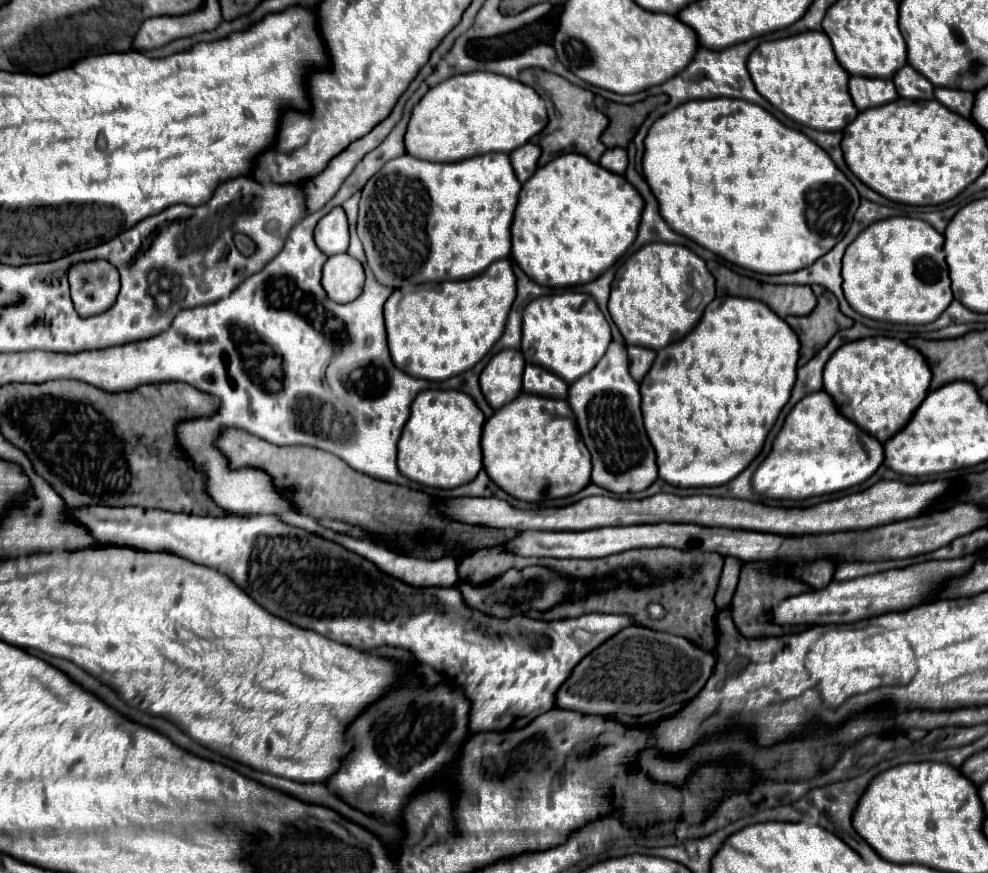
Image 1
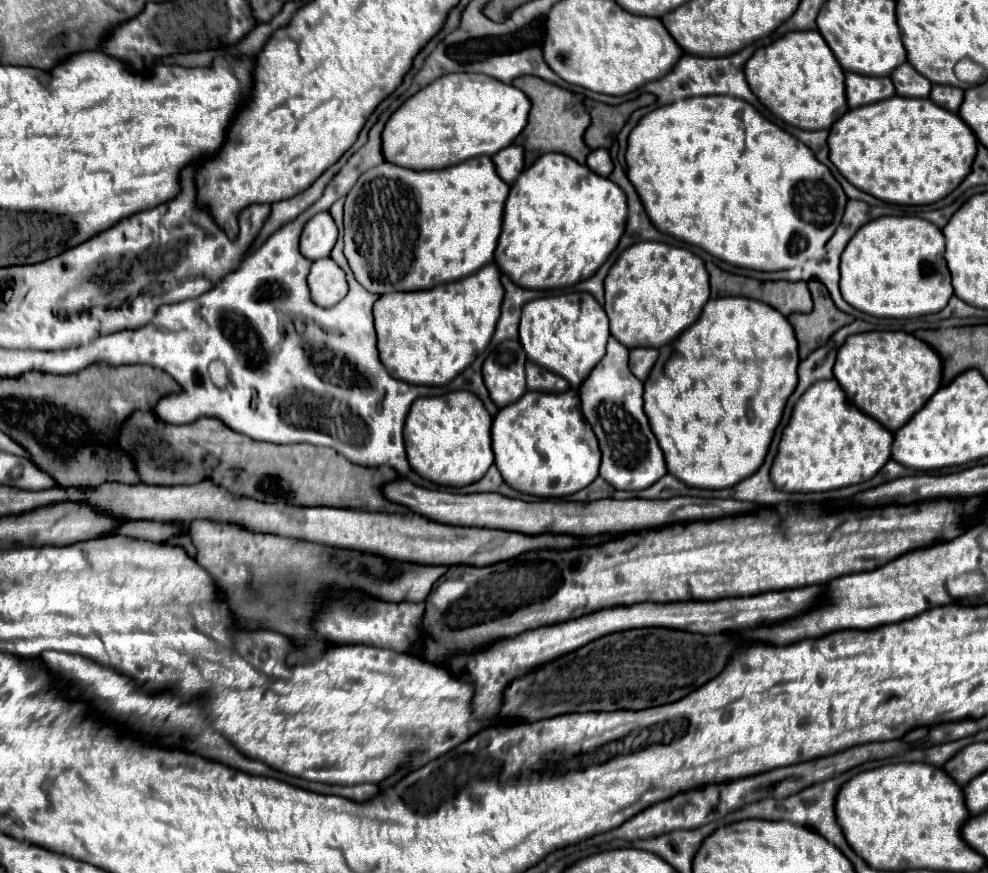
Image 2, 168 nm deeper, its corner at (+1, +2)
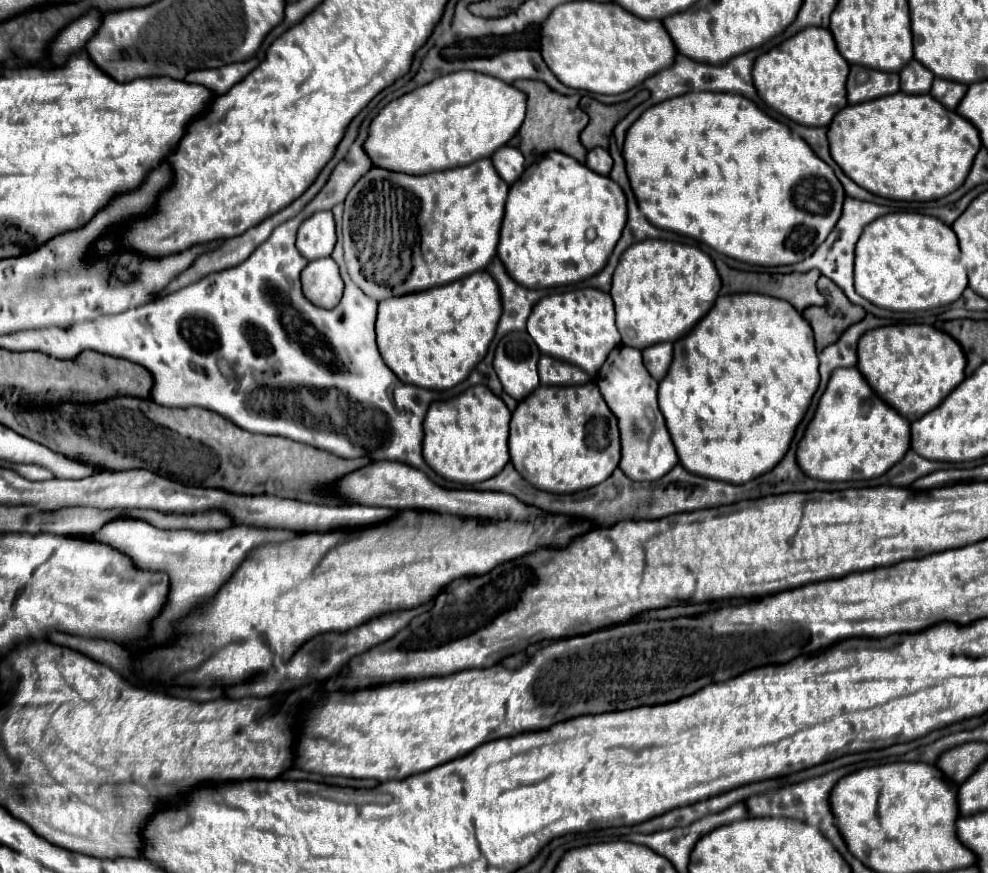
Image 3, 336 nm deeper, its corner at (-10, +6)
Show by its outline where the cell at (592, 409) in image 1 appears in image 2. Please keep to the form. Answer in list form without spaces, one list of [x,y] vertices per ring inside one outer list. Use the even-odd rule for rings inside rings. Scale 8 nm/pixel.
[[[610,338],[606,356],[578,388],[580,410],[598,438],[602,464],[600,478],[616,490],[644,490],[666,474],[666,464],[656,436],[642,410],[642,382],[628,368],[628,348]]]

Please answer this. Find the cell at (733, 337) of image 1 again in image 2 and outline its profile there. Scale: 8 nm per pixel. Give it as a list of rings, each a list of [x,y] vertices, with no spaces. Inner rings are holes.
[[[750,298],[708,300],[704,310],[702,310],[702,316],[698,318],[698,322],[692,324],[692,328],[688,328],[686,332],[682,332],[676,340],[672,340],[670,346],[666,344],[666,346],[660,348],[660,356],[658,356],[654,368],[650,370],[648,380],[644,382],[644,412],[646,412],[648,420],[650,420],[652,432],[658,438],[658,444],[660,444],[660,448],[664,452],[668,474],[678,478],[686,486],[708,488],[708,490],[730,488],[730,486],[738,484],[740,480],[752,476],[760,468],[760,464],[764,462],[764,456],[768,452],[772,434],[774,434],[774,430],[776,430],[776,426],[778,426],[778,422],[782,418],[784,404],[786,404],[788,396],[794,392],[794,388],[798,384],[798,374],[796,374],[798,362],[800,362],[800,358],[798,358],[798,342],[796,342],[794,330],[778,310],[774,310],[768,304],[762,304],[758,300],[750,300]]]

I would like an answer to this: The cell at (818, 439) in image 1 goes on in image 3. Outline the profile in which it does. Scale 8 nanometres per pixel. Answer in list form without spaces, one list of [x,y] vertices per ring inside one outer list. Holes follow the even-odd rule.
[[[847,368],[847,370],[835,370],[831,374],[831,380],[827,384],[825,394],[819,400],[819,406],[815,410],[815,418],[809,422],[803,440],[799,442],[797,448],[797,462],[801,470],[817,480],[827,480],[827,482],[843,482],[843,480],[871,480],[881,474],[885,474],[891,466],[895,466],[905,452],[909,450],[909,420],[899,416],[889,404],[885,404],[873,388],[867,384],[863,374],[857,368]]]

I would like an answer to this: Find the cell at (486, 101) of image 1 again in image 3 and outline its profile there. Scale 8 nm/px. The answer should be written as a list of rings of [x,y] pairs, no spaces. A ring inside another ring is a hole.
[[[461,70],[391,100],[371,120],[363,150],[371,164],[421,176],[467,166],[505,146],[525,120],[525,94],[493,76]]]

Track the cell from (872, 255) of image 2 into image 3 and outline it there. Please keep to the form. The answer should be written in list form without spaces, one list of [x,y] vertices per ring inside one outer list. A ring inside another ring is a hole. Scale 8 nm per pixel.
[[[885,214],[873,220],[855,248],[855,290],[887,310],[915,312],[955,302],[967,288],[957,236],[939,218],[925,214]]]

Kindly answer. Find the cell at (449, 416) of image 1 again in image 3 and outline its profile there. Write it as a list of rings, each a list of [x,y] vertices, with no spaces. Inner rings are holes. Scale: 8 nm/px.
[[[473,386],[451,400],[433,402],[423,422],[423,458],[445,480],[459,484],[489,480],[509,462],[509,420],[509,408],[487,386]]]

